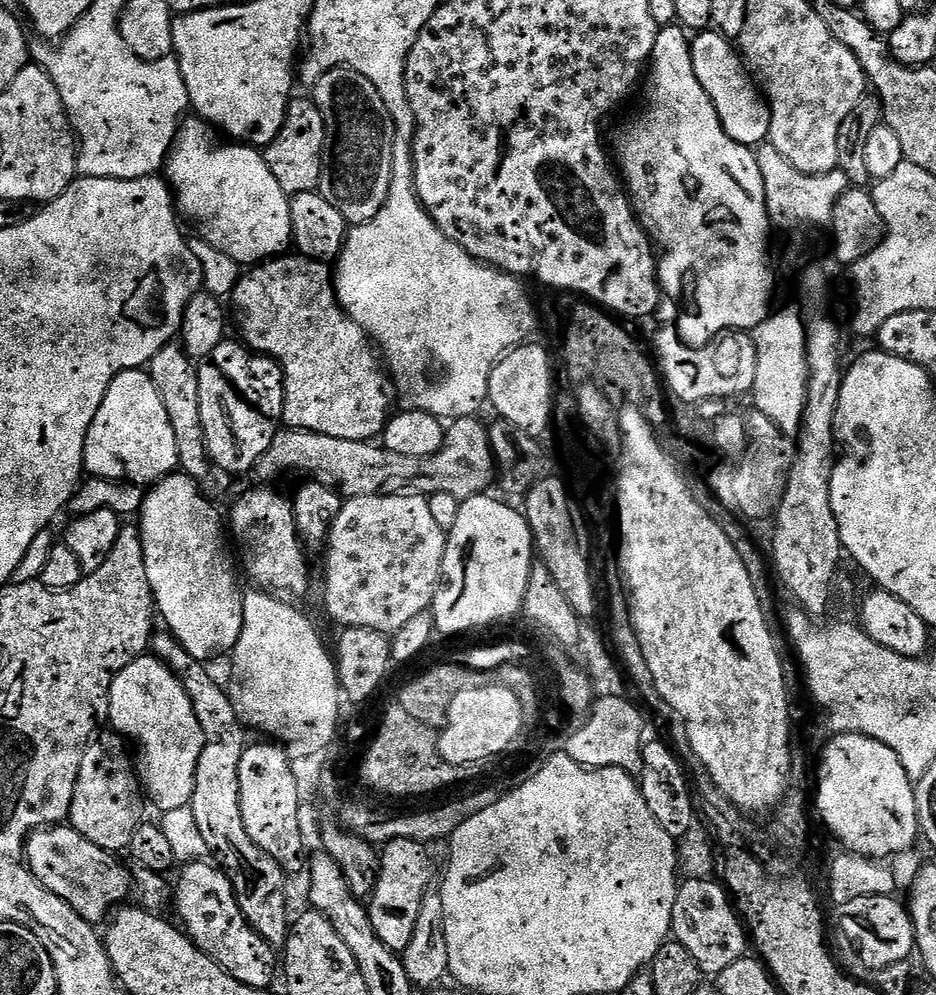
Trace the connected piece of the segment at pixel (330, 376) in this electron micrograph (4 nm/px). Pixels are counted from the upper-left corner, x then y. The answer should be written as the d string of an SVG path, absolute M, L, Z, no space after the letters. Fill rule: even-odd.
M299 254L288 255L269 258L245 271L248 273L235 281L230 303L236 307L243 343L261 356L275 360L284 372L283 423L288 428L304 428L308 432L346 438L350 442L375 441L390 419L389 373L368 333L358 326L358 322L344 315L336 298L336 285L329 265Z

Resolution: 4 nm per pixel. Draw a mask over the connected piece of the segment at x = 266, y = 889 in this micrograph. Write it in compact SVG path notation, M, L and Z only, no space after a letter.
M168 630L157 631L150 641L151 651L157 660L163 660L173 672L180 678L190 702L194 706L194 714L202 726L204 735L204 745L202 754L198 758L198 770L196 771L196 781L194 782L194 794L190 805L194 814L194 822L198 830L202 830L202 838L206 838L206 846L209 853L214 857L215 863L228 876L228 881L232 884L232 889L236 895L238 906L250 922L252 929L260 935L268 945L274 949L283 949L284 943L288 940L288 930L290 927L290 911L287 900L284 897L284 881L286 879L285 865L278 863L270 854L263 852L246 834L246 826L242 822L242 806L238 798L238 766L242 762L242 754L246 747L244 740L245 725L238 715L238 709L231 695L227 696L222 689L216 685L216 680L207 672L205 665L195 660L186 652L183 646L176 640L172 632Z

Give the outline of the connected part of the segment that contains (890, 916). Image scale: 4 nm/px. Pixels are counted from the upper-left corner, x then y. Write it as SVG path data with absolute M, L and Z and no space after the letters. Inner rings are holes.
M896 896L854 898L851 902L839 905L835 911L841 934L856 947L861 962L871 970L894 966L895 963L908 960L911 952L913 955L917 951L912 913L903 899Z

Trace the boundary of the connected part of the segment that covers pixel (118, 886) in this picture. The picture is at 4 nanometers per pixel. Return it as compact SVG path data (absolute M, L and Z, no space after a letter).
M71 826L37 828L29 836L23 855L28 856L26 867L36 875L40 885L47 892L53 892L65 900L83 920L93 926L99 925L104 915L107 917L113 909L123 905L127 901L124 899L130 896L134 888L131 875L127 870L125 872L113 853L94 846L94 842L78 834L78 830Z

